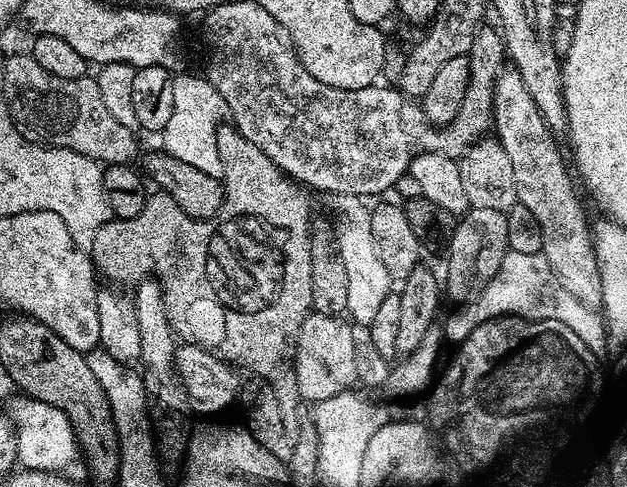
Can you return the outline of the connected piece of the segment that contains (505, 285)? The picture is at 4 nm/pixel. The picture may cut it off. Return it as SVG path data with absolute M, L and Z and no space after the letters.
M507 250L498 267L498 271L487 282L486 288L478 296L471 298L463 311L458 311L446 323L446 335L454 345L466 339L472 329L488 319L500 319L504 315L517 315L520 319L551 319L560 321L560 325L568 325L595 357L602 357L608 351L608 336L605 322L597 310L572 297L564 285L556 277L556 273L548 265L541 253L516 253Z

